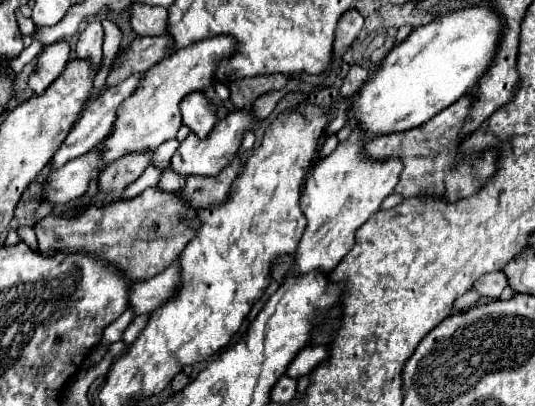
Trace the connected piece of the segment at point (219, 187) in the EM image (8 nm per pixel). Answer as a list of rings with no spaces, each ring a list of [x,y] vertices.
[[[237,155],[231,161],[231,165],[227,165],[215,177],[189,177],[185,187],[181,189],[181,195],[193,205],[203,209],[221,205],[225,199],[229,199],[231,185],[239,177],[239,173],[241,173],[241,157]]]

